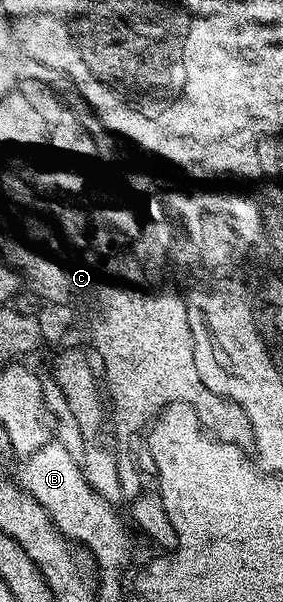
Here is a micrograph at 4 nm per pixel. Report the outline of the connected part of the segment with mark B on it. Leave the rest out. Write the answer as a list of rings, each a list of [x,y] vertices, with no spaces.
[[[58,440],[53,446],[33,450],[25,458],[28,459],[25,460],[24,467],[20,470],[18,485],[23,490],[27,490],[30,496],[34,496],[34,500],[38,500],[38,504],[42,504],[42,508],[46,508],[46,512],[52,518],[52,521],[56,523],[65,539],[73,540],[72,538],[77,538],[86,549],[92,550],[93,555],[106,554],[114,556],[115,562],[121,568],[127,567],[127,562],[132,558],[132,538],[128,535],[123,520],[116,515],[117,507],[108,503],[90,485],[85,474],[85,467],[80,462],[79,464],[76,463],[75,456],[64,447],[64,442]]]

